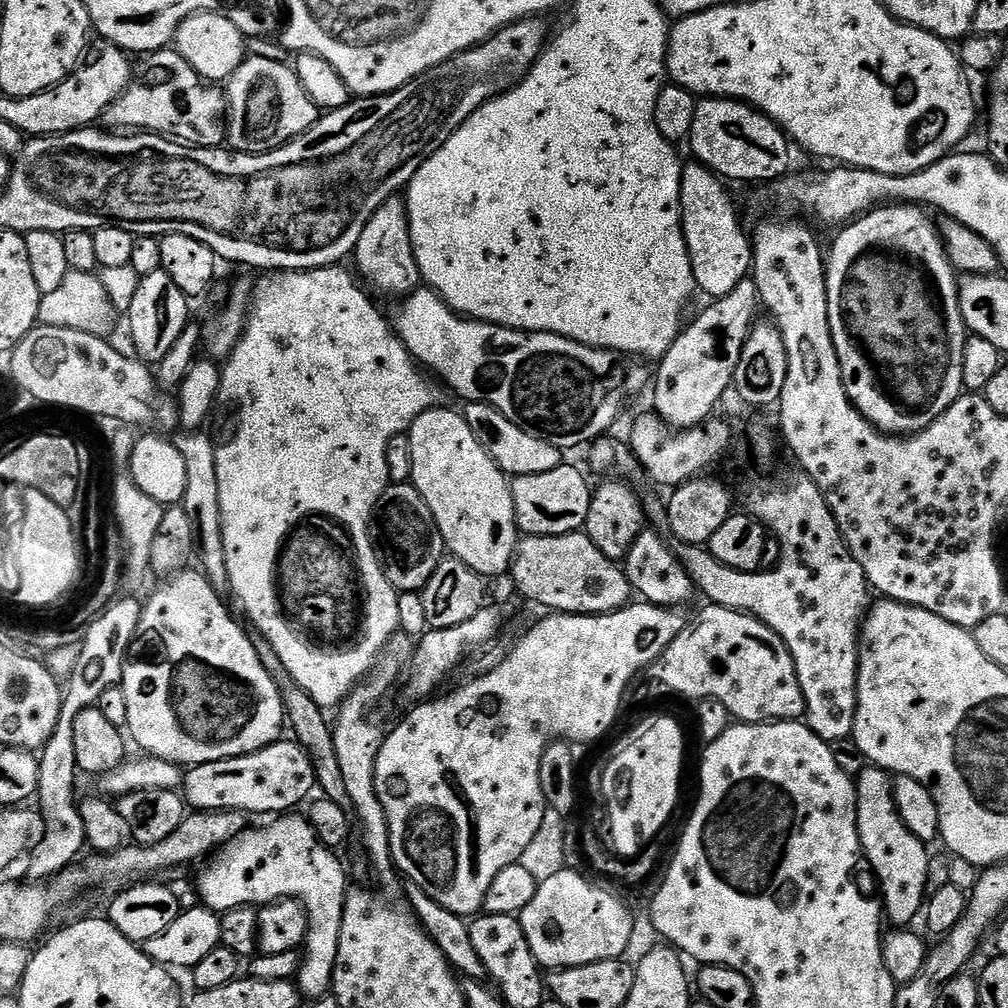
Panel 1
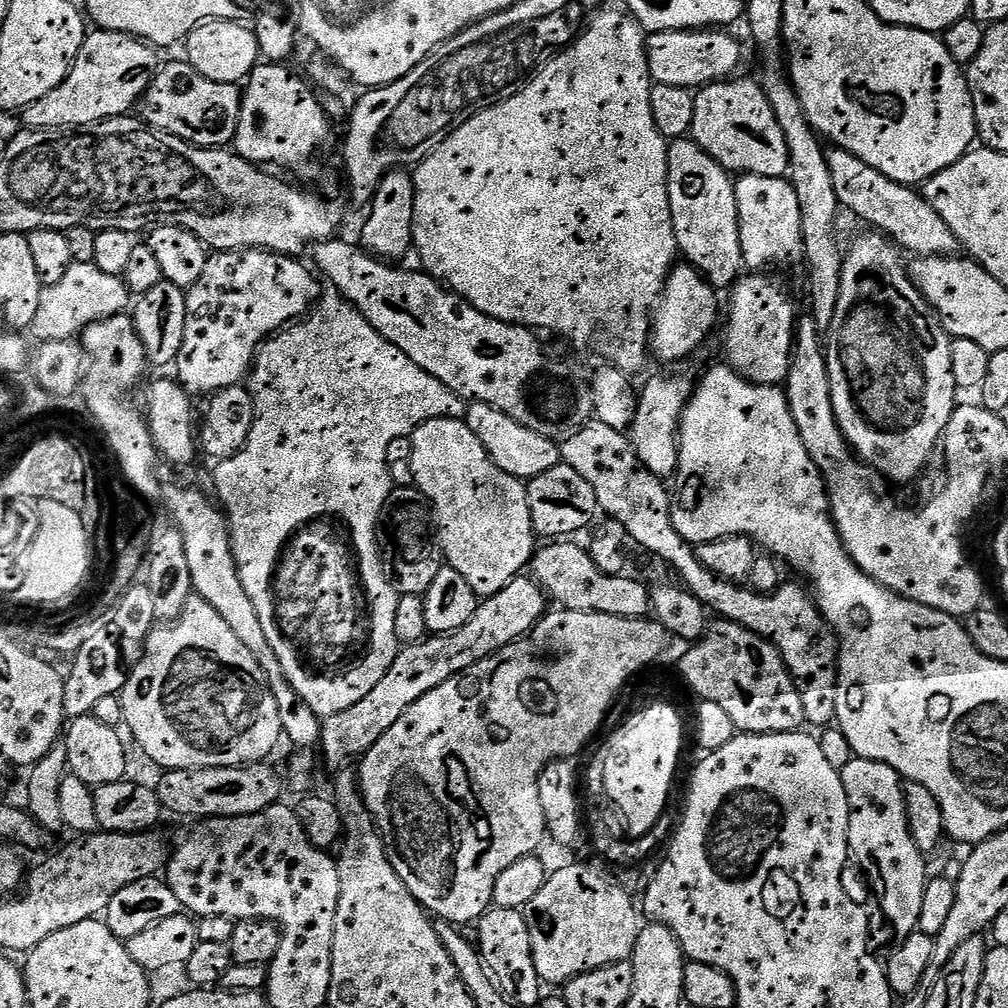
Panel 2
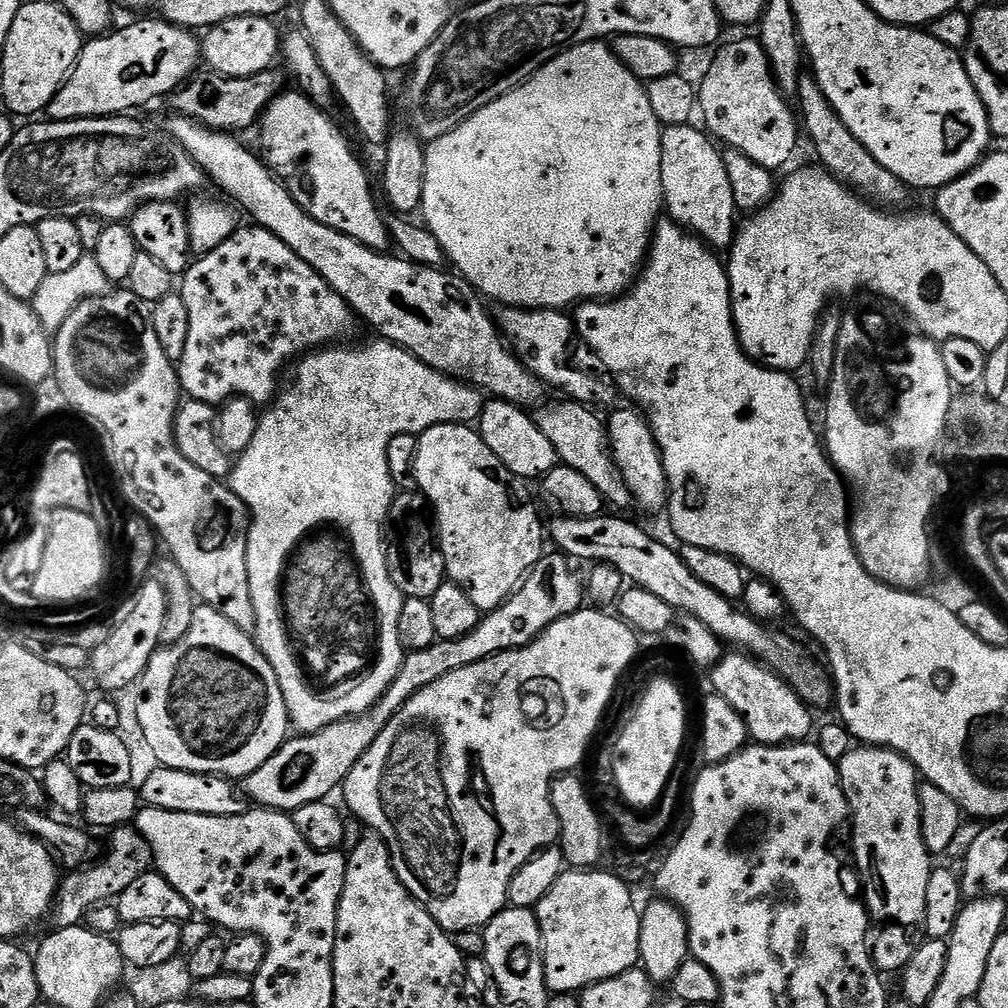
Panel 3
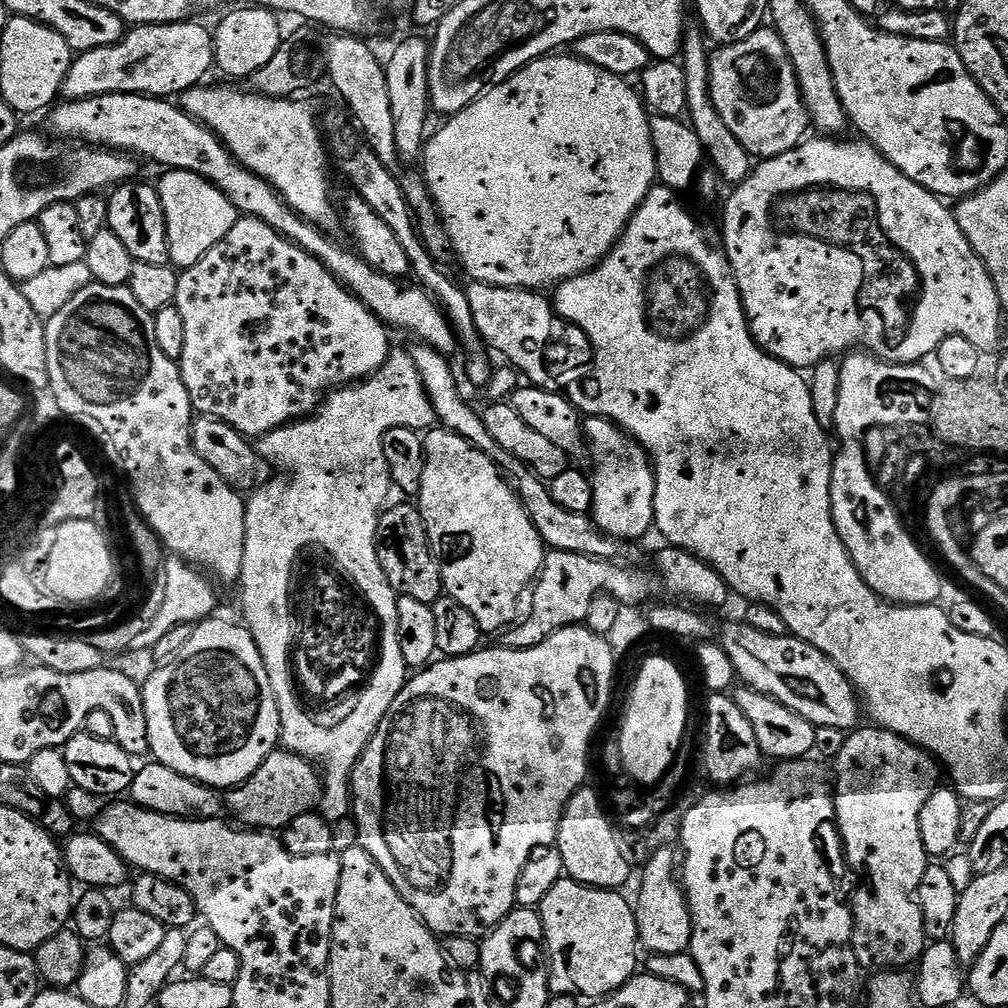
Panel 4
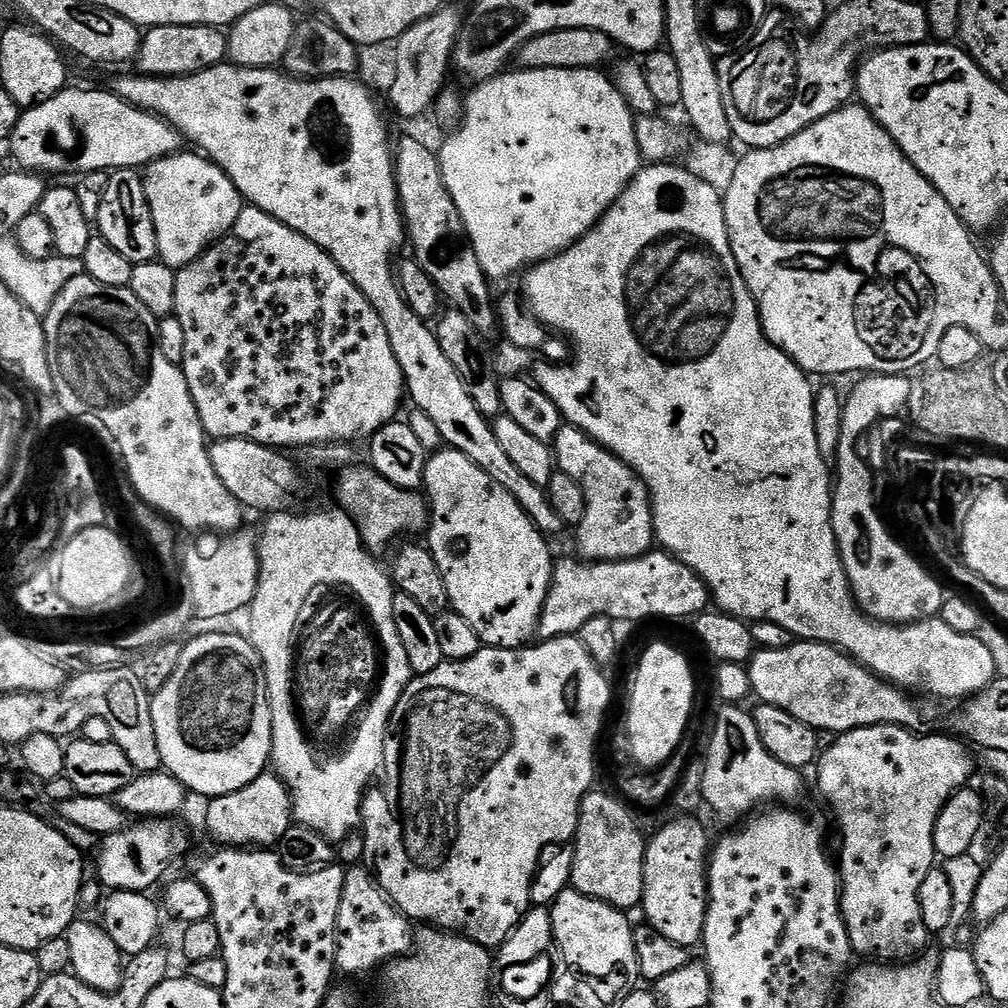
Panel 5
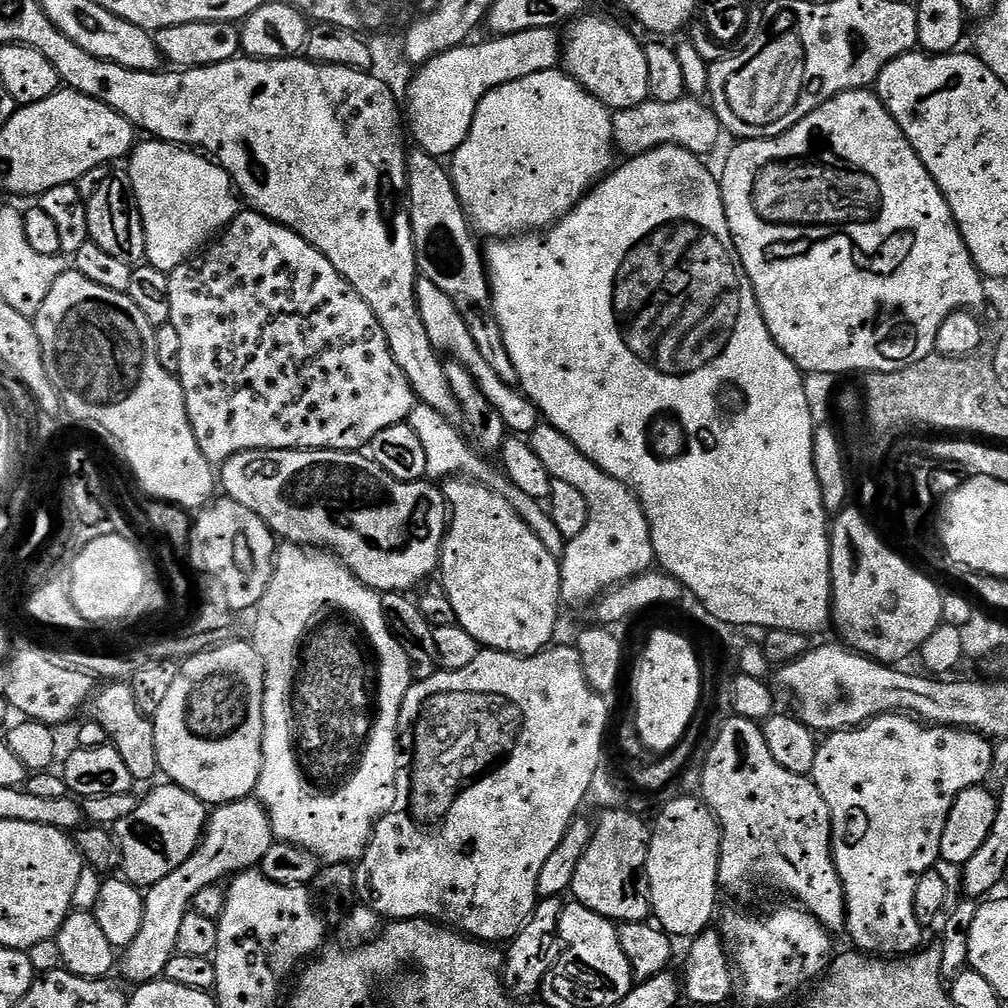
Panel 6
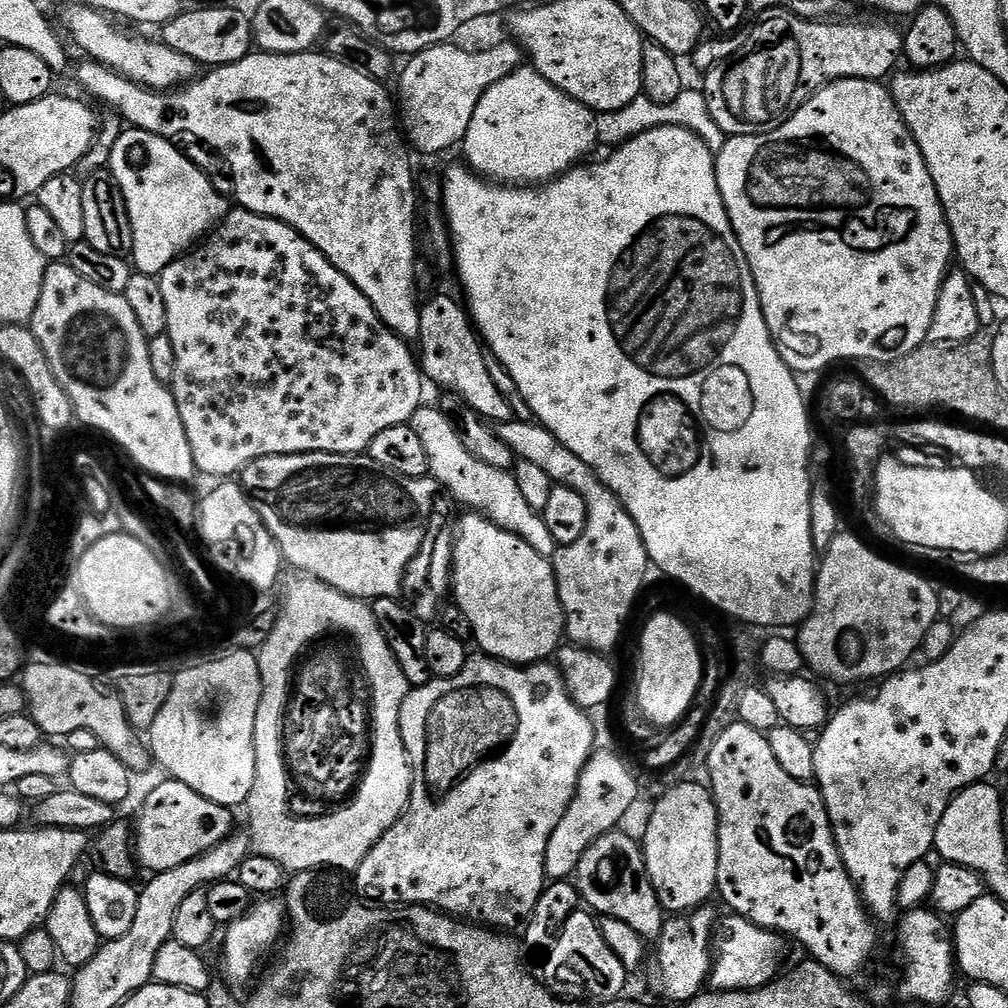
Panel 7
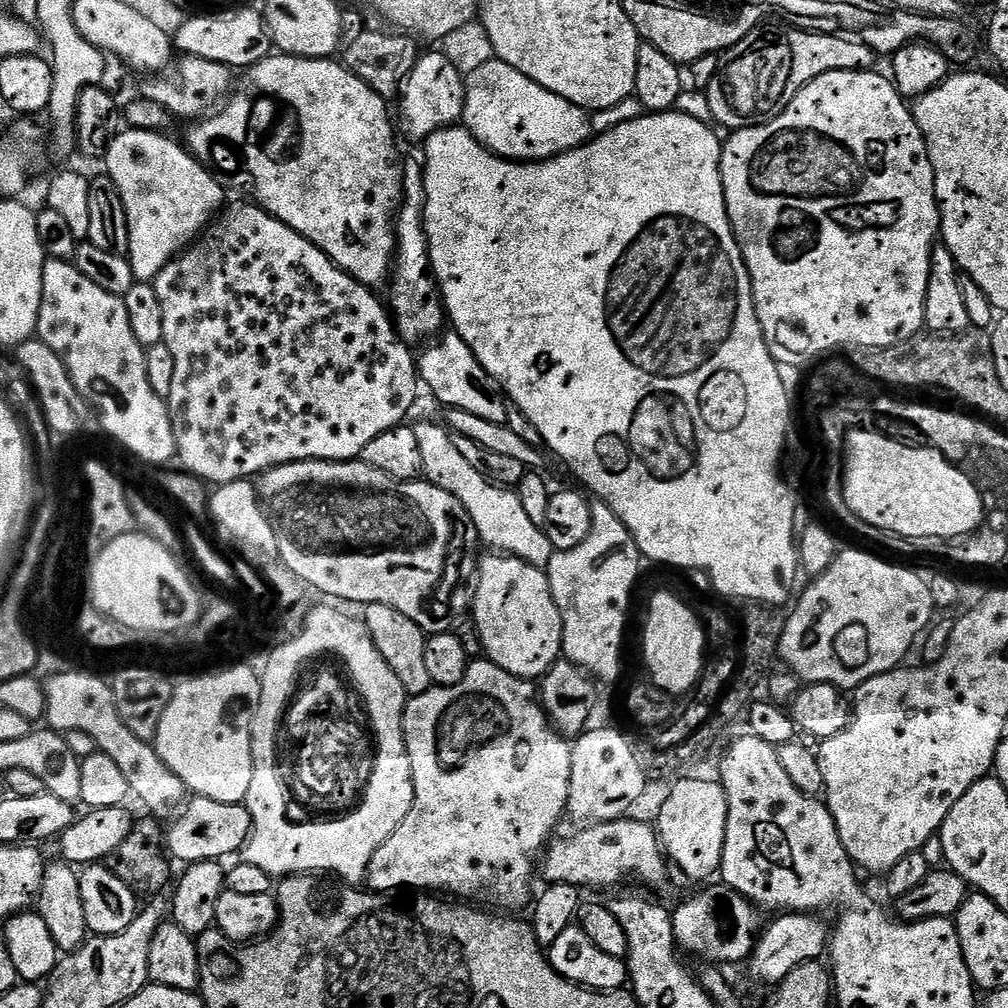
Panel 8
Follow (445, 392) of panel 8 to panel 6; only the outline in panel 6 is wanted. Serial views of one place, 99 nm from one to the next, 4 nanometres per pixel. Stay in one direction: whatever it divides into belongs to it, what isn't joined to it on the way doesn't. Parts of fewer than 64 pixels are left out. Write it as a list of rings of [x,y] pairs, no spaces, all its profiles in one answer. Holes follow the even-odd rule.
[[[420,278],[416,281],[416,305],[418,314],[422,314],[422,326],[426,326],[426,335],[429,336],[436,351],[445,357],[455,358],[459,364],[466,366],[466,370],[470,370],[474,382],[478,384],[478,390],[486,396],[486,402],[490,402],[490,406],[498,410],[502,422],[506,422],[509,433],[531,434],[538,423],[535,404],[519,387],[502,382],[502,378],[498,378],[498,374],[494,374],[492,367],[482,359],[482,353],[478,351],[474,337],[466,327],[466,321],[462,319],[462,314],[458,314],[454,302],[450,302],[448,295],[442,294],[442,290],[434,286],[434,282]]]

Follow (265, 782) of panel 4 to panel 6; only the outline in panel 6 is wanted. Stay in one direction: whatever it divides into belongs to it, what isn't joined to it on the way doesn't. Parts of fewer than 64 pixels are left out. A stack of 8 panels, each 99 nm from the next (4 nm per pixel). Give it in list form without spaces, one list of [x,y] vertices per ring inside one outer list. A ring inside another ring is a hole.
[[[259,799],[232,800],[229,804],[213,807],[208,818],[208,826],[204,830],[204,838],[194,850],[194,854],[190,854],[190,858],[186,858],[186,862],[182,862],[182,866],[178,866],[178,870],[166,874],[166,878],[162,878],[162,882],[147,889],[142,914],[142,930],[138,934],[138,938],[134,938],[134,942],[130,942],[130,946],[123,949],[122,952],[122,968],[124,964],[125,978],[133,980],[133,985],[136,986],[147,984],[149,980],[161,979],[166,970],[166,962],[170,962],[170,958],[177,955],[178,930],[181,928],[182,918],[190,910],[190,905],[198,894],[198,890],[211,884],[220,884],[223,876],[231,878],[241,872],[255,869],[262,862],[262,858],[266,858],[266,850],[270,850],[273,842],[272,823]]]

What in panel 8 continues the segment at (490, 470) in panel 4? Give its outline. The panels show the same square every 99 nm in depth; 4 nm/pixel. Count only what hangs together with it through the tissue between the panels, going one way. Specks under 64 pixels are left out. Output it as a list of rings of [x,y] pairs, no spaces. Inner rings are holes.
[[[488,554],[480,564],[480,581],[476,584],[476,596],[471,597],[472,620],[476,623],[476,632],[480,635],[483,655],[502,670],[514,674],[523,680],[539,681],[547,676],[556,661],[561,659],[564,650],[564,627],[562,614],[554,602],[550,590],[547,571],[522,562],[517,556]]]

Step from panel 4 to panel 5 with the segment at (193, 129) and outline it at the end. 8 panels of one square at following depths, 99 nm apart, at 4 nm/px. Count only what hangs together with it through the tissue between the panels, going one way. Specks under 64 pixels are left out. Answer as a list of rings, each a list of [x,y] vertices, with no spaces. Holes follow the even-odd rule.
[[[65,87],[54,98],[21,111],[10,147],[23,171],[64,178],[67,172],[100,172],[103,168],[144,170],[155,160],[181,151],[180,133],[160,116],[128,104],[111,90],[87,92],[72,87]]]

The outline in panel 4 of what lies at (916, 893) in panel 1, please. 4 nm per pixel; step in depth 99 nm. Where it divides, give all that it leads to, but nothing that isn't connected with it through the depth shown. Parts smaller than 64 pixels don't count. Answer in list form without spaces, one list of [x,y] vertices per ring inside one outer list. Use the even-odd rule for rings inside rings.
[[[879,726],[867,727],[853,731],[834,759],[834,820],[840,823],[840,836],[844,839],[844,848],[848,851],[853,870],[864,875],[864,885],[857,890],[856,897],[850,900],[854,917],[852,944],[856,948],[861,969],[904,970],[909,967],[907,964],[915,965],[919,961],[926,947],[920,905],[915,901],[922,874],[930,863],[928,851],[924,849],[920,837],[920,815],[926,802],[937,792],[936,779],[942,776],[942,772],[933,757],[909,740],[886,732]]]

